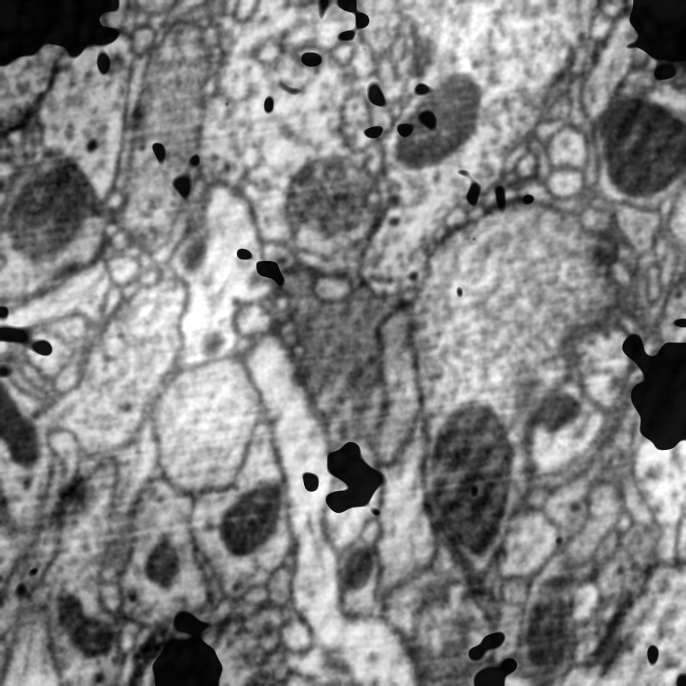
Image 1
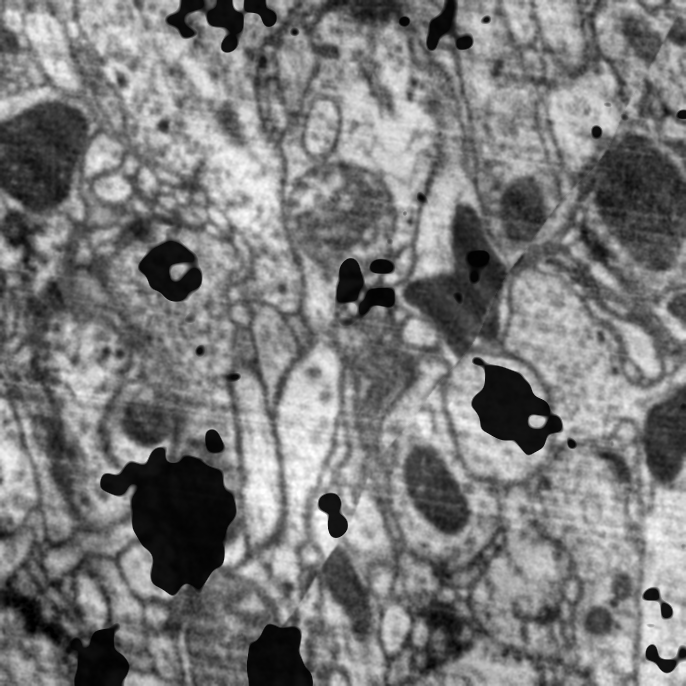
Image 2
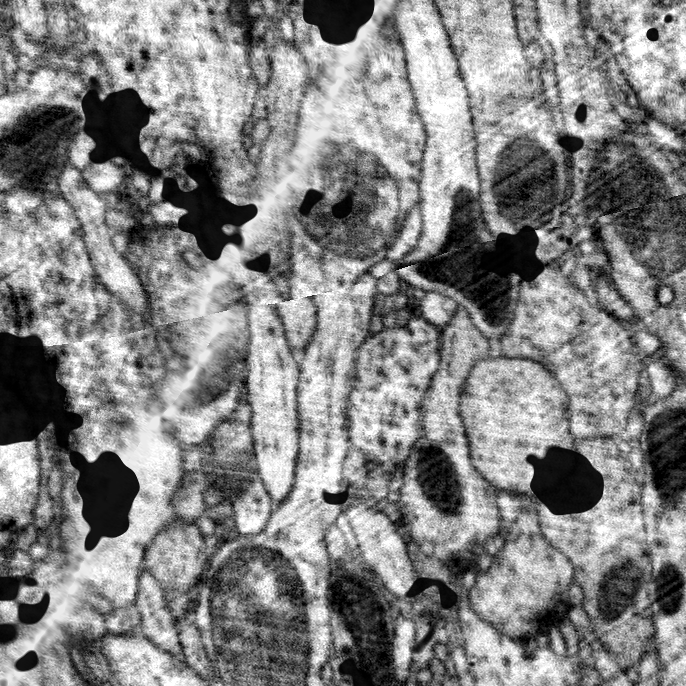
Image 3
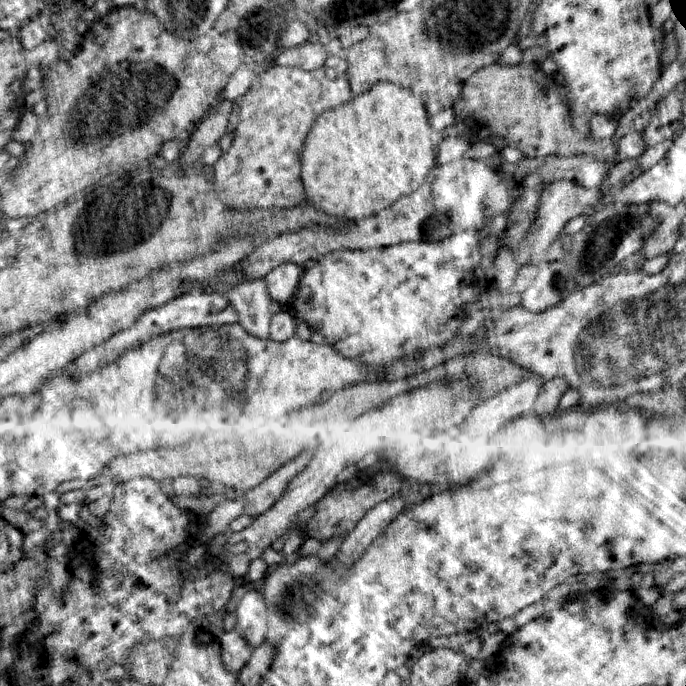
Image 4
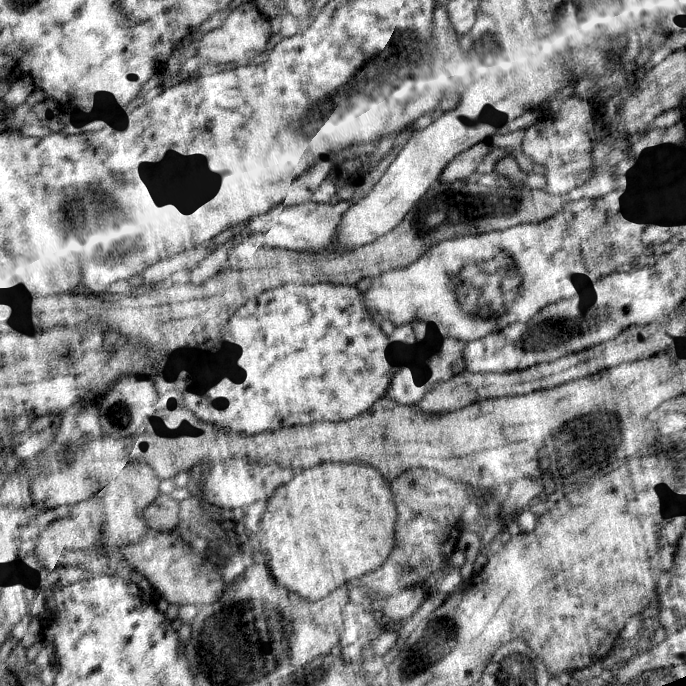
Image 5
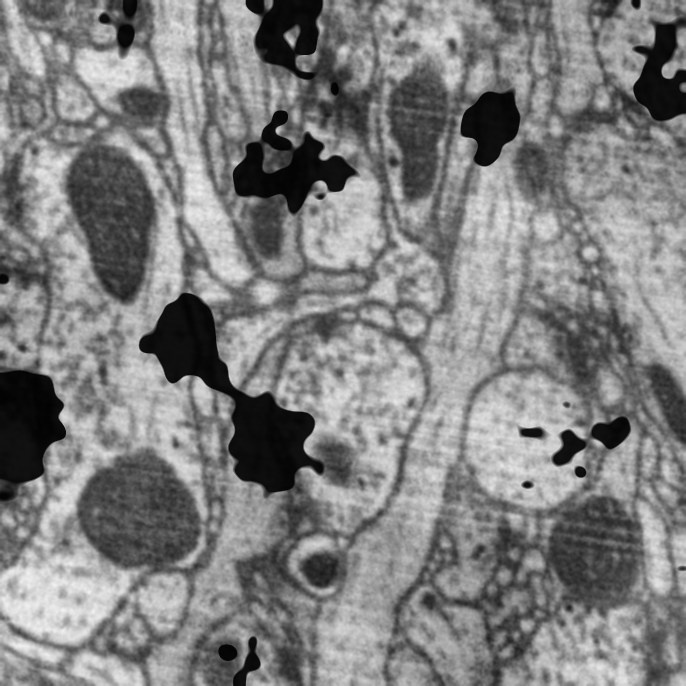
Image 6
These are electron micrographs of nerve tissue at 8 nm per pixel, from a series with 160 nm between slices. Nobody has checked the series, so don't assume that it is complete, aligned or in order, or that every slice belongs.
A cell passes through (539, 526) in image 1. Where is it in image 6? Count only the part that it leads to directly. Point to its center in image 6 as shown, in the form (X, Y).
(162, 600)

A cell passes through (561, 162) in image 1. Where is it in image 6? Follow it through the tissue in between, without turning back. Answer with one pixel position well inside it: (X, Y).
(73, 103)

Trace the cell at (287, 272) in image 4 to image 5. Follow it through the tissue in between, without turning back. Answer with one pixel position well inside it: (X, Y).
(408, 387)

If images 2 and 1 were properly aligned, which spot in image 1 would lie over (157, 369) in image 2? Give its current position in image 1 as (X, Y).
(520, 356)

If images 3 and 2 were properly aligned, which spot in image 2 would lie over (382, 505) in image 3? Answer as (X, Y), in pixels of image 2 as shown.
(374, 503)

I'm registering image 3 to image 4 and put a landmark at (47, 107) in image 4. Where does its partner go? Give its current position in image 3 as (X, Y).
(655, 147)

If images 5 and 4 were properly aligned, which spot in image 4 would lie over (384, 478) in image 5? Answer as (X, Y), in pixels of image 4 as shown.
(310, 192)

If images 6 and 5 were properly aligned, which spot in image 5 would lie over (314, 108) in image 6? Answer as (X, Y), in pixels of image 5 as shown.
(568, 217)

